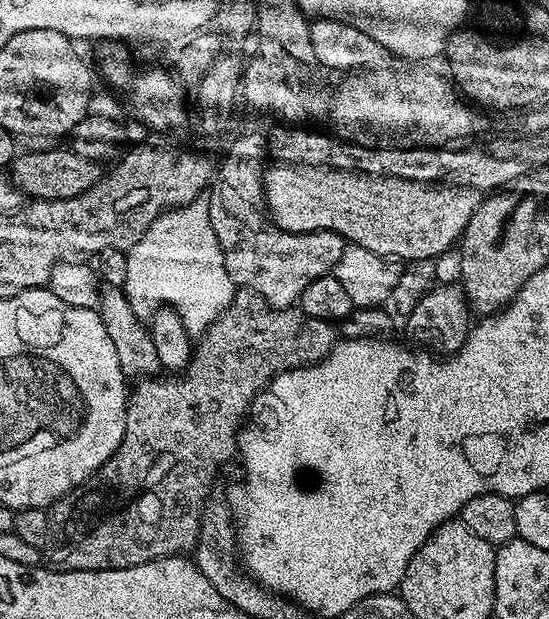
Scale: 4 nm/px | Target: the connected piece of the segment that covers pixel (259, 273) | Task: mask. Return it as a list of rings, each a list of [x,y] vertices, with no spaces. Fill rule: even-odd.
[[[247,131],[244,135],[239,135],[231,143],[231,148],[227,151],[227,156],[223,160],[218,160],[214,176],[211,180],[209,194],[206,196],[209,205],[209,221],[213,223],[213,233],[217,235],[217,241],[221,245],[221,253],[225,261],[225,269],[229,273],[229,277],[235,282],[236,288],[252,291],[257,293],[265,300],[270,307],[293,307],[296,306],[301,297],[301,289],[305,289],[305,285],[309,285],[309,281],[313,281],[322,275],[330,275],[335,270],[338,258],[341,257],[345,241],[332,231],[306,231],[305,233],[293,233],[292,231],[283,231],[276,223],[272,223],[270,215],[267,213],[267,202],[265,201],[265,193],[263,192],[263,172],[265,170],[265,162],[269,155],[269,147],[263,143],[263,135],[259,131]]]

